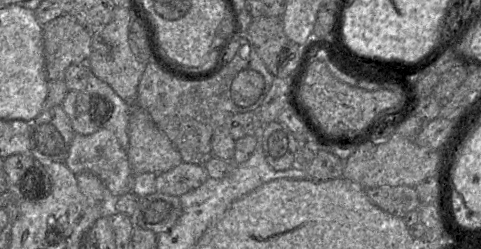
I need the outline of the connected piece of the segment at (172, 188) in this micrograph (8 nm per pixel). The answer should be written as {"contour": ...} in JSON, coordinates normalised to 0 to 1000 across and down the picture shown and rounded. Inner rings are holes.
{"contour":[[[376,651],[360,679],[326,699],[326,767],[374,791],[414,747],[435,715],[422,659]]]}

